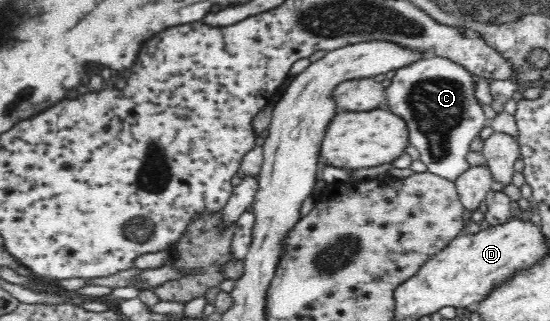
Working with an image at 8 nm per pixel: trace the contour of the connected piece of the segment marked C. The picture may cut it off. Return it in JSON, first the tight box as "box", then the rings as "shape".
{"box":[385,56,489,182],"shape":[[[429,56],[427,59],[415,60],[403,68],[398,68],[391,85],[385,89],[387,107],[403,120],[409,127],[410,143],[420,152],[421,162],[425,163],[427,172],[454,182],[461,174],[469,170],[467,153],[473,138],[489,123],[481,103],[475,97],[476,82],[473,74],[463,66],[441,57]]]}

